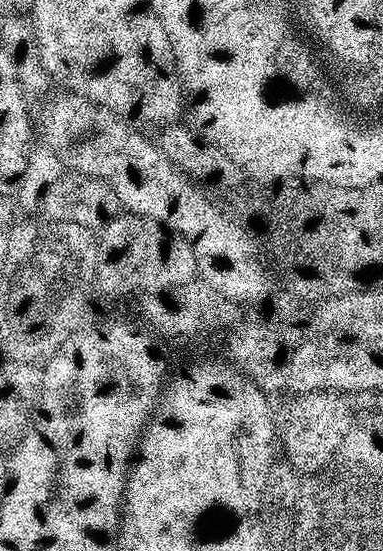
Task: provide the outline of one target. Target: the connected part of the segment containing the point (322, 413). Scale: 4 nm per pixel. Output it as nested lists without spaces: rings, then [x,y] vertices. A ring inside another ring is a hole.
[[[315,389],[310,393],[299,393],[292,398],[285,413],[285,430],[280,430],[279,441],[285,444],[284,460],[294,469],[308,475],[319,471],[335,455],[343,435],[354,428],[355,416],[350,402],[340,392],[331,389]]]

